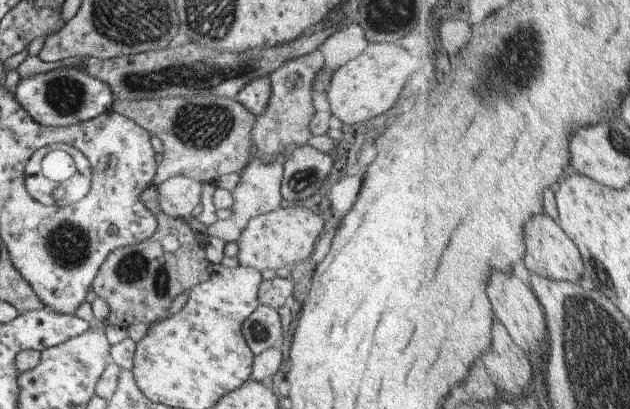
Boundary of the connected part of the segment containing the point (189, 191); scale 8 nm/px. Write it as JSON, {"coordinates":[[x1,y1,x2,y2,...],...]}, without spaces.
{"coordinates":[[171,177,154,186,161,212,187,221,193,208,199,204,200,184,189,177]]}

